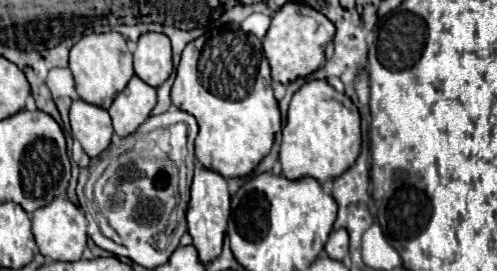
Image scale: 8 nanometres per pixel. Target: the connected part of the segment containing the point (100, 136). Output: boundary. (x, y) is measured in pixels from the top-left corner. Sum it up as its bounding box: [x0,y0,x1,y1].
[70,100,112,158]

